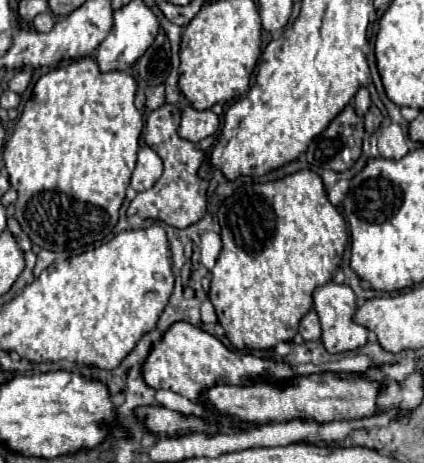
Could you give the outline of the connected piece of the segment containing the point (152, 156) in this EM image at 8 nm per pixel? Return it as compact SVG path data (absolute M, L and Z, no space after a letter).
M143 145L139 149L137 167L131 175L131 187L135 191L145 191L145 189L153 187L153 183L161 177L161 173L163 173L163 163L161 163L159 155L151 147Z

